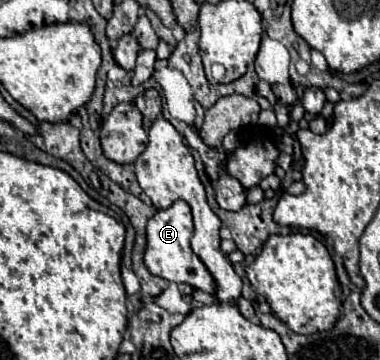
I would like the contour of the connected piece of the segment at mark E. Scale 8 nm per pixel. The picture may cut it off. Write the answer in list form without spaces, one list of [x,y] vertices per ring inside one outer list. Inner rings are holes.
[[[178,200],[168,210],[156,212],[146,224],[144,264],[154,276],[160,276],[160,278],[164,278],[168,282],[176,282],[176,284],[184,282],[184,284],[190,284],[198,290],[212,294],[214,278],[202,264],[202,260],[198,260],[198,256],[190,248],[192,232],[194,232],[194,224],[192,224],[192,216],[190,216],[190,206],[186,202]]]

